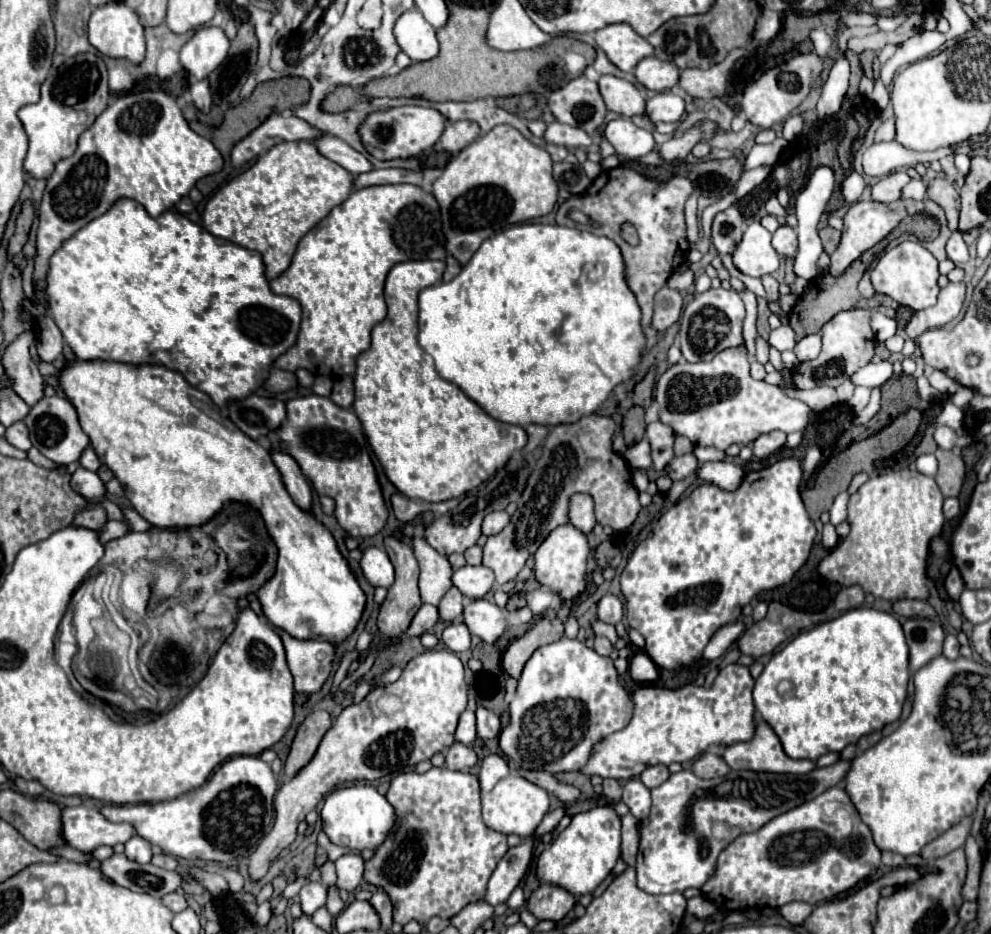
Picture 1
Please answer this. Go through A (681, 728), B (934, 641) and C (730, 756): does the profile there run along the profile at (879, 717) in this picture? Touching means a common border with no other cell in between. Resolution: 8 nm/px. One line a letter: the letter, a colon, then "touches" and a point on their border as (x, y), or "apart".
A: touches (752, 694)
B: touches (907, 646)
C: touches (783, 747)

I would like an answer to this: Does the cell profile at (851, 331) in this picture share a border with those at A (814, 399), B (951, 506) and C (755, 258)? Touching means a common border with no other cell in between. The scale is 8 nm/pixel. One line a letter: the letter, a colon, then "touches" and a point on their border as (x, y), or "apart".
A: touches (815, 387)
B: apart
C: apart

